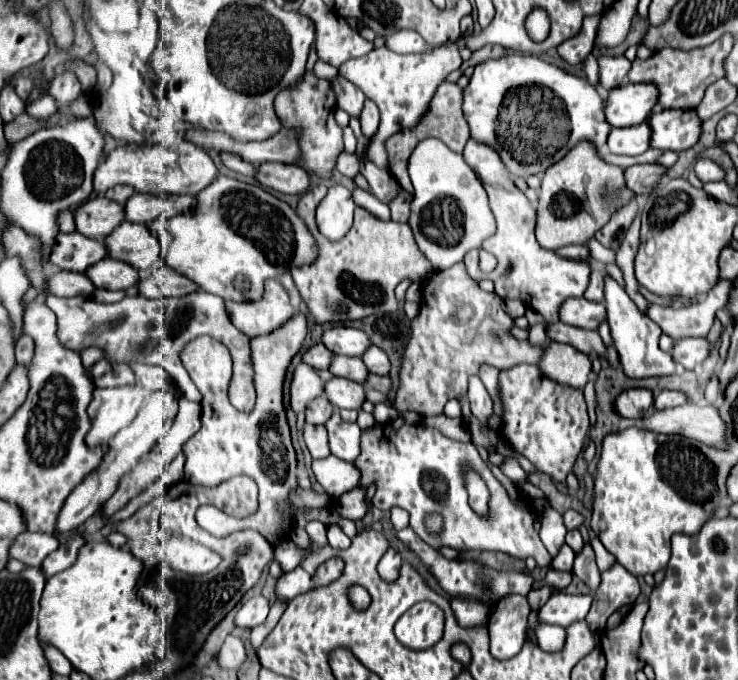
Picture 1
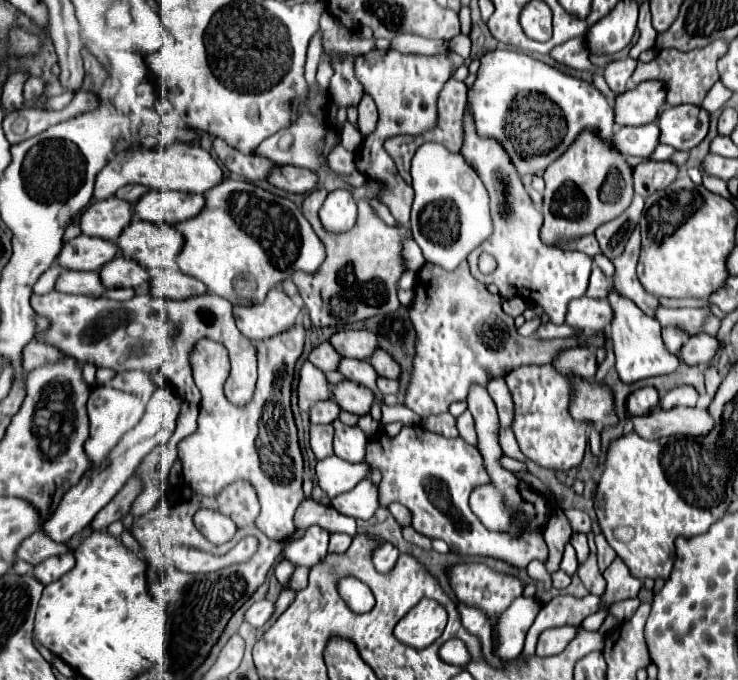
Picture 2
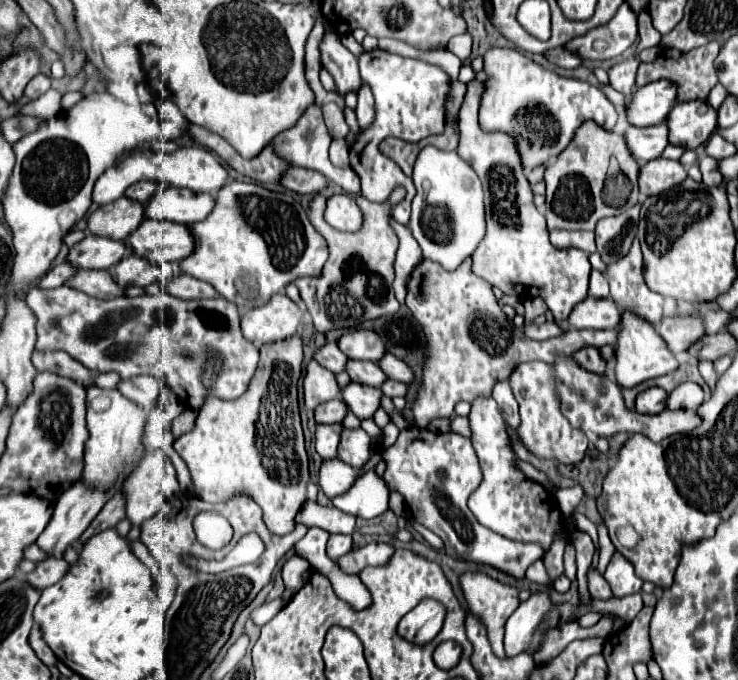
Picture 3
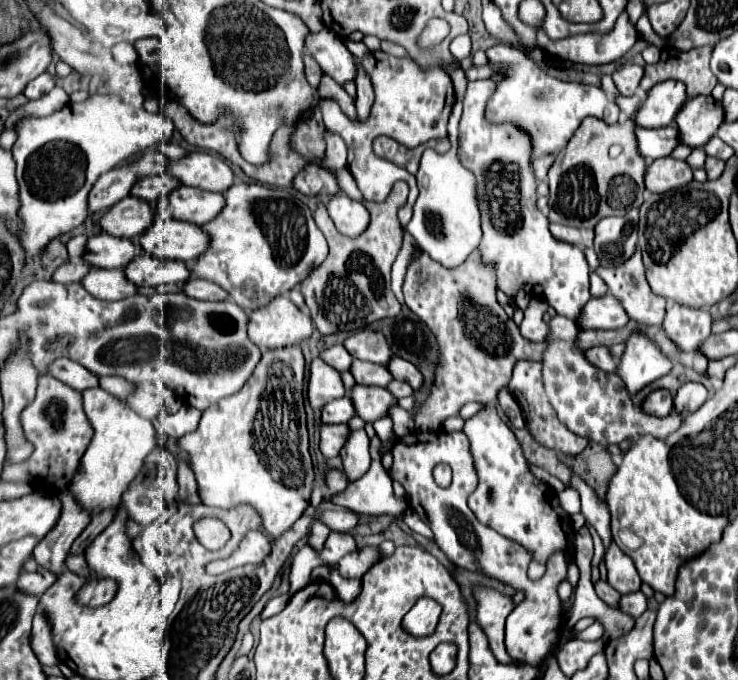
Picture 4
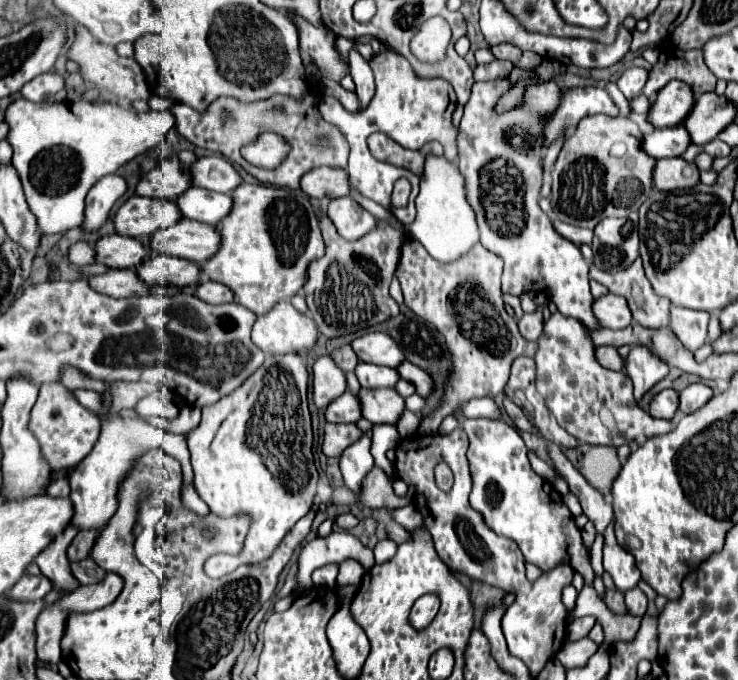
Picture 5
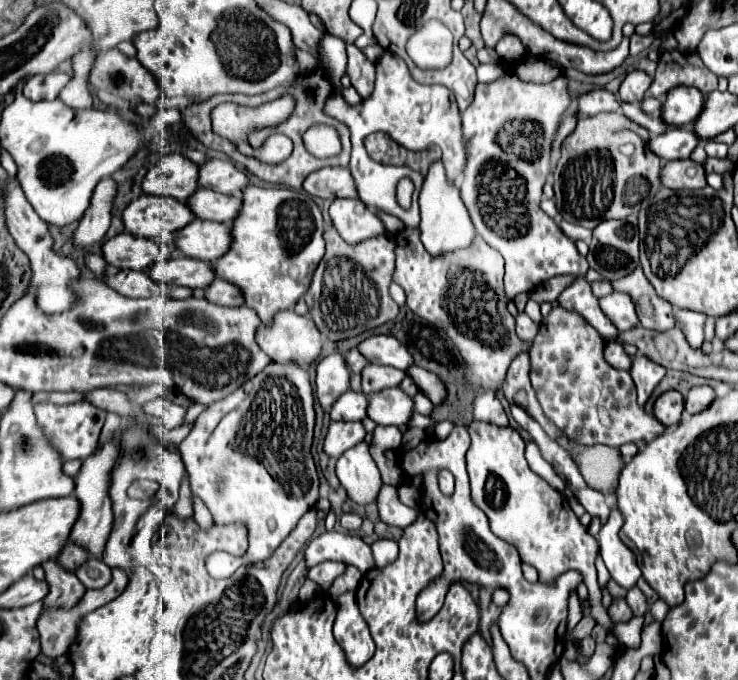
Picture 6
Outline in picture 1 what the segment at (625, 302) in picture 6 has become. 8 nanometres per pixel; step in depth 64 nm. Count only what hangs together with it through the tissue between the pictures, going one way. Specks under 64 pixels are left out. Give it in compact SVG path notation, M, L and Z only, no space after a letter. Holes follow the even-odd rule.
M566 298L566 302L562 302L558 310L558 316L564 324L596 330L600 322L606 318L606 312L604 312L604 304L596 304L586 298Z

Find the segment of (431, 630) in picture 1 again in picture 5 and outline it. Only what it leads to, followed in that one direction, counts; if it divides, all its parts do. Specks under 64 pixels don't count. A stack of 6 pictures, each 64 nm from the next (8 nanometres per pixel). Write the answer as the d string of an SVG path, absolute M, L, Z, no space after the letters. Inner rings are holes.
M422 596L416 600L416 604L412 606L412 612L410 612L410 624L412 628L416 630L424 630L430 626L430 622L434 620L434 616L438 614L438 608L440 608L440 602L438 602L438 596Z

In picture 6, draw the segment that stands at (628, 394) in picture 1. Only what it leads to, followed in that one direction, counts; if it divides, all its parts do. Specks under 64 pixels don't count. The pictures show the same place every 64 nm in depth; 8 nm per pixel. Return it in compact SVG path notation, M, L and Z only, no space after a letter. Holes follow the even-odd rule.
M668 390L658 400L654 402L654 416L664 424L664 426L674 426L680 422L682 416L682 394L676 390Z

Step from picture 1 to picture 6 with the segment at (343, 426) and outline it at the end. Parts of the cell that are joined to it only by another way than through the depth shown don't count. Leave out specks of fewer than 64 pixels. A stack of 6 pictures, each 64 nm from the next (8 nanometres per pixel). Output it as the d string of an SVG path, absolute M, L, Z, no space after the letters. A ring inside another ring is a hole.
M360 442L338 458L336 474L346 488L348 498L358 504L374 502L382 488L378 466L372 460L366 442Z

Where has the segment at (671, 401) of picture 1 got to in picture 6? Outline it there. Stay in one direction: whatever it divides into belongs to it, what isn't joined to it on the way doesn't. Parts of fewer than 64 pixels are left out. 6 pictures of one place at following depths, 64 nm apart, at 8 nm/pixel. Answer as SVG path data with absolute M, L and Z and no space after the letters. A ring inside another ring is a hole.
M694 386L684 398L684 410L688 414L698 414L698 410L704 410L714 400L714 390L710 386Z

